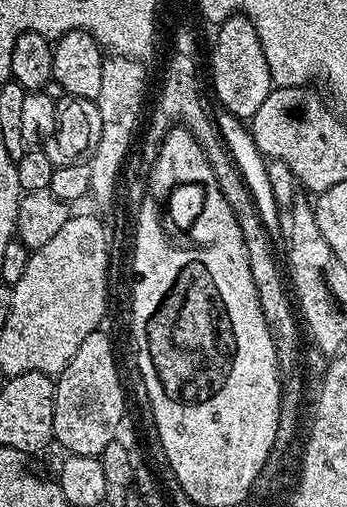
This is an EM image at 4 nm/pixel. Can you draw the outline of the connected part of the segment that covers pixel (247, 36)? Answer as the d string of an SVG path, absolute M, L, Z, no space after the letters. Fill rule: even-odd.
M232 16L218 27L219 43L211 50L211 86L219 102L235 118L250 120L273 88L269 64L253 24L242 16Z

